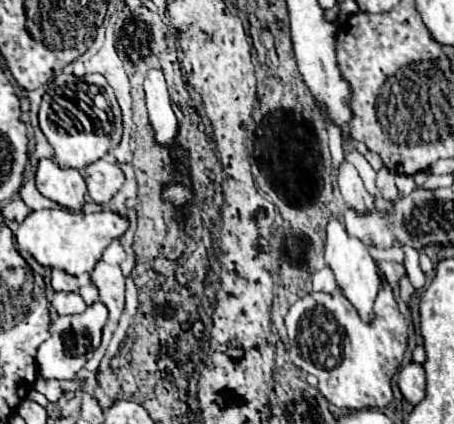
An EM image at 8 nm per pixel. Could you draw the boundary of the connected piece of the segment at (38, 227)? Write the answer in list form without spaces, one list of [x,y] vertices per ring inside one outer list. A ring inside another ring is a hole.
[[[42,209],[32,211],[18,227],[16,241],[22,251],[32,255],[42,267],[56,267],[74,277],[90,273],[100,261],[104,249],[128,229],[128,221],[112,211],[102,213],[82,213],[66,209]]]

